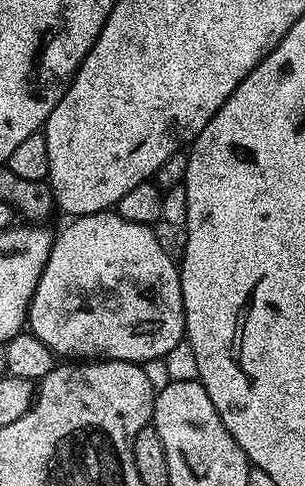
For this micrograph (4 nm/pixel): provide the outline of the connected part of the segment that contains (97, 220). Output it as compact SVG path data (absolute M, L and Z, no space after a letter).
M103 210L97 214L82 214L71 219L72 222L61 234L57 233L52 239L52 251L46 260L46 268L38 280L38 288L28 305L27 329L46 348L52 350L53 355L62 357L64 360L107 360L109 362L135 362L143 364L155 358L164 358L174 348L174 344L185 341L186 331L184 329L184 301L182 300L182 284L180 283L180 272L177 263L172 262L170 255L164 251L162 243L156 239L156 230L151 226L142 224L130 224L130 220L122 220L112 210Z

